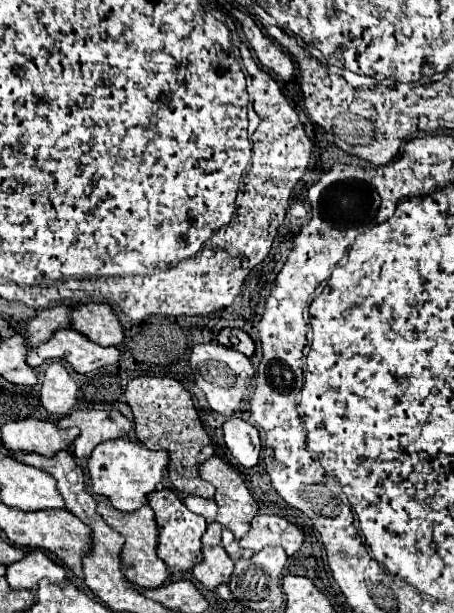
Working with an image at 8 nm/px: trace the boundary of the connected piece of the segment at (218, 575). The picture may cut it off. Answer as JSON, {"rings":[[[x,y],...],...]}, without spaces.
{"rings":[[[222,545],[202,547],[202,553],[204,561],[198,563],[192,569],[192,573],[208,591],[214,591],[218,585],[230,581],[230,575],[234,571],[234,561],[228,557]]]}

